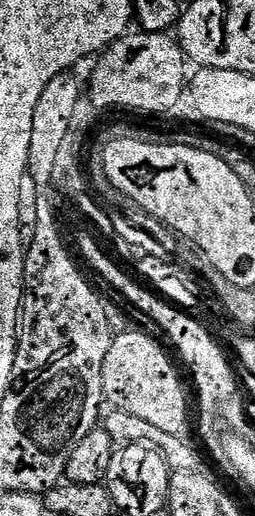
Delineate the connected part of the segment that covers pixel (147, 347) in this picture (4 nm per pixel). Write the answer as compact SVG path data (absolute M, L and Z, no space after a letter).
M124 331L115 336L106 353L106 361L102 361L102 389L104 398L115 410L134 413L134 417L142 417L142 421L150 421L157 429L171 435L187 436L188 431L188 395L184 392L184 383L176 372L170 356L156 339L151 339L144 331Z

